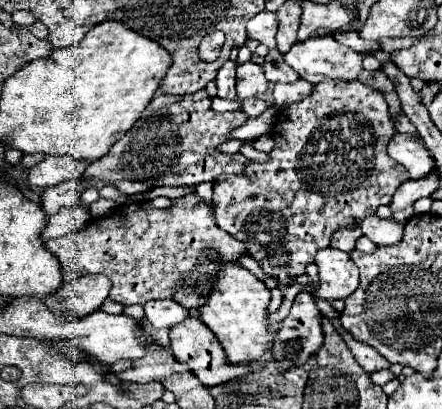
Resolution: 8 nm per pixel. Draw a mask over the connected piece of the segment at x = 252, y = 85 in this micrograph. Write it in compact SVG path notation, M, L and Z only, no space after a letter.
M247 61L237 67L237 95L239 95L239 99L259 97L261 93L267 91L267 87L269 87L269 81L265 79L259 65L255 65L253 61Z

